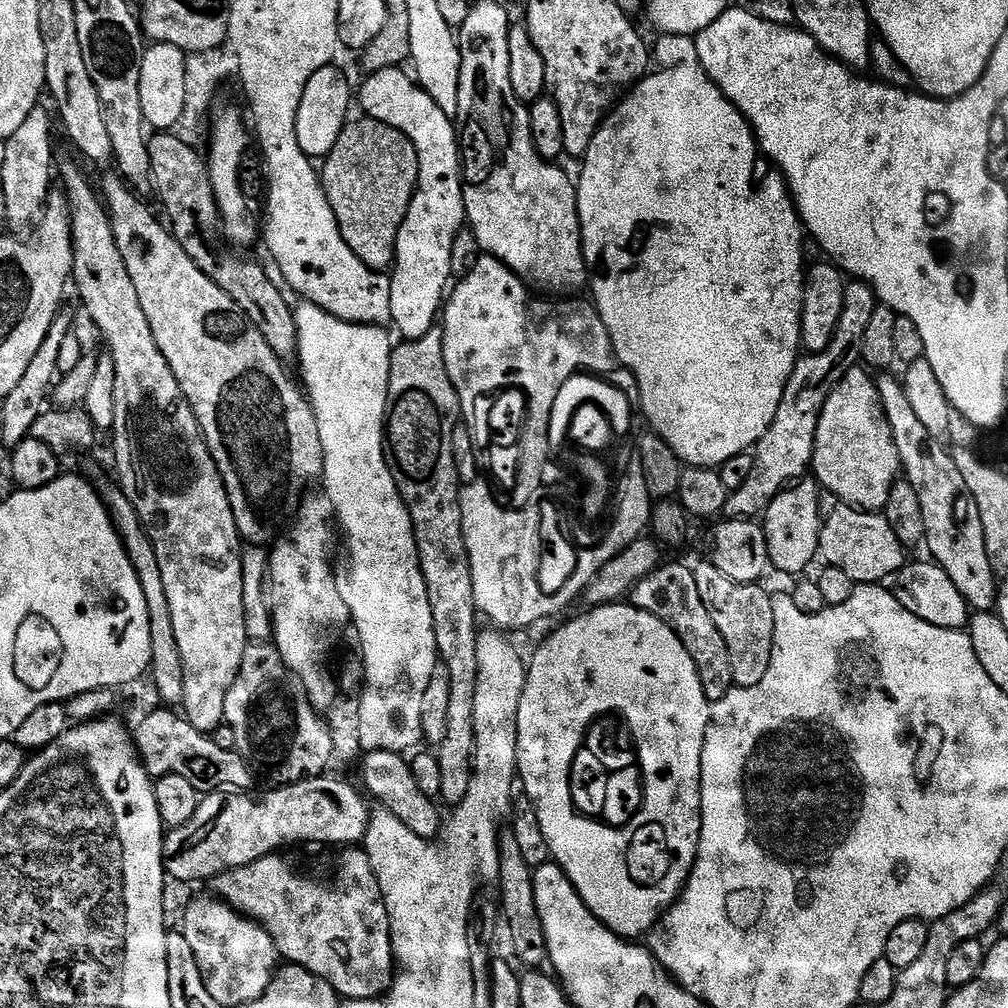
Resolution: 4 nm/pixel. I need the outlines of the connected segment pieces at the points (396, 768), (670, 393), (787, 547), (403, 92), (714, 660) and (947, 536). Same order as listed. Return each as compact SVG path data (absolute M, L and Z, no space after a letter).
M386 750L364 752L362 758L364 761L360 764L360 776L364 779L363 791L369 797L372 795L379 807L390 810L390 814L394 814L394 818L398 818L398 822L402 822L402 826L406 826L409 832L423 840L435 841L442 828L442 816L440 820L437 801L418 790L411 763L401 753Z
M699 63L674 66L645 75L608 113L590 142L588 153L582 158L584 169L576 184L576 209L580 215L584 263L590 273L591 299L600 311L606 330L612 335L615 359L619 363L621 360L632 371L644 416L652 423L649 424L651 431L668 443L680 461L694 468L719 469L720 465L730 462L730 458L755 449L778 414L782 394L802 352L800 315L806 275L806 233L783 176L773 174L756 181L756 156L756 133Z
M804 478L785 488L783 492L779 492L770 502L768 509L763 512L762 527L768 543L768 559L773 569L777 568L780 572L804 572L811 566L812 559L817 559L820 550L820 525L822 523L820 496L822 497L822 492L817 481L812 478Z
M387 68L386 70L378 70L377 72L365 75L363 77L364 85L360 88L360 108L365 117L378 122L386 122L386 126L394 126L394 130L402 130L402 134L406 134L406 138L410 138L410 142L414 142L414 150L418 154L418 182L416 183L416 192L412 195L412 201L408 207L406 218L402 222L402 226L398 230L398 238L396 239L396 259L394 267L391 269L390 277L392 285L390 286L390 314L392 315L391 323L396 326L401 332L401 337L404 340L417 340L426 335L427 332L437 323L438 317L442 312L442 305L446 300L446 293L449 291L450 283L453 279L452 271L450 270L450 246L454 246L454 238L460 233L460 229L465 227L466 217L464 215L464 181L462 179L462 161L460 158L460 142L458 139L458 128L454 120L447 117L443 112L442 107L438 106L437 102L426 92L420 88L419 84L409 73L404 73L400 68Z
M661 563L632 587L630 603L654 614L662 622L666 622L666 626L670 626L674 634L678 634L682 646L686 646L686 654L694 658L702 690L709 702L726 698L726 694L734 686L730 674L730 654L726 650L726 642L722 642L722 634L718 634L718 626L714 626L714 618L710 618L706 606L702 606L698 585L694 582L694 574L689 565Z
M892 374L881 375L884 377L876 380L876 388L880 392L880 405L884 407L894 434L894 446L898 446L903 475L910 486L914 486L922 506L926 548L932 551L931 559L946 570L946 574L950 574L950 582L958 586L969 609L976 612L993 611L998 604L998 572L988 557L982 518L974 498L968 493L966 478L962 478L951 451L947 447L944 449L940 445L943 443L932 436L930 430L922 426L918 414L914 414L903 383L897 377L895 380L888 375Z

